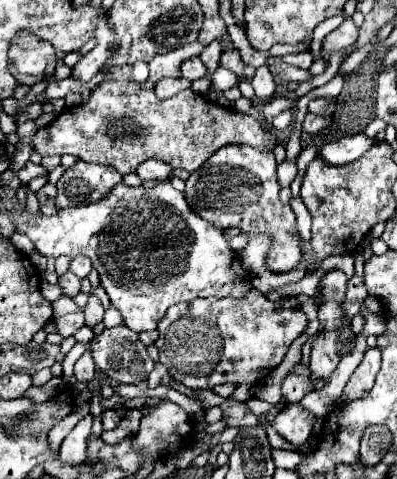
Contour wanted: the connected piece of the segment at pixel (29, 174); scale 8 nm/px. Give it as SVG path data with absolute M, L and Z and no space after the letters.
M29 162L29 166L25 166L25 168L19 172L19 180L21 180L23 184L29 184L33 178L43 176L43 174L47 174L47 170L45 170L43 166L35 166L35 164Z

